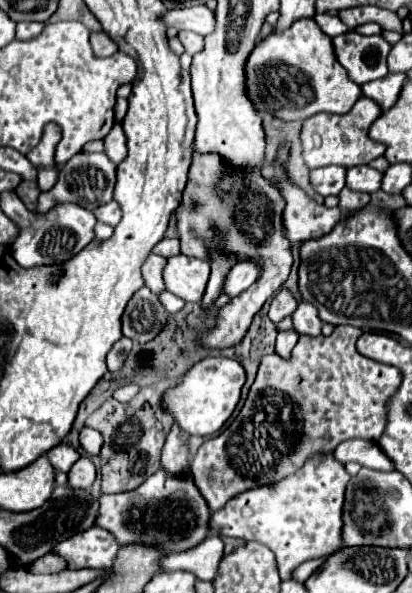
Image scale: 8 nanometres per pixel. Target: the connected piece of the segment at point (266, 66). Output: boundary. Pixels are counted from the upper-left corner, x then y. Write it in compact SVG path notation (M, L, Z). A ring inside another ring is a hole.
M313 18L295 20L283 32L273 30L247 58L247 96L257 112L271 112L283 122L307 120L317 112L345 114L361 96L361 88L349 80L337 62L331 38Z

